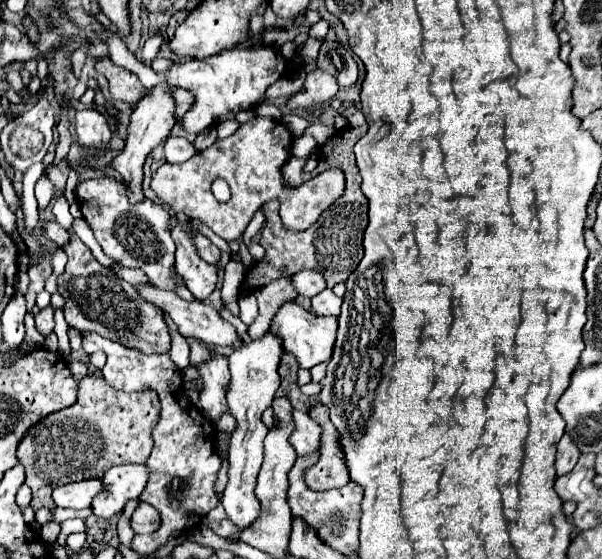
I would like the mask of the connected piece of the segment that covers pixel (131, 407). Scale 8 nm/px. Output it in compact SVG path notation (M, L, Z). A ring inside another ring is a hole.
M89 373L78 386L77 403L49 413L27 431L19 443L17 459L25 467L25 483L31 487L31 507L55 509L51 491L81 479L99 479L115 465L145 463L151 449L151 429L159 419L159 399L153 391L125 393L111 389L101 375Z

